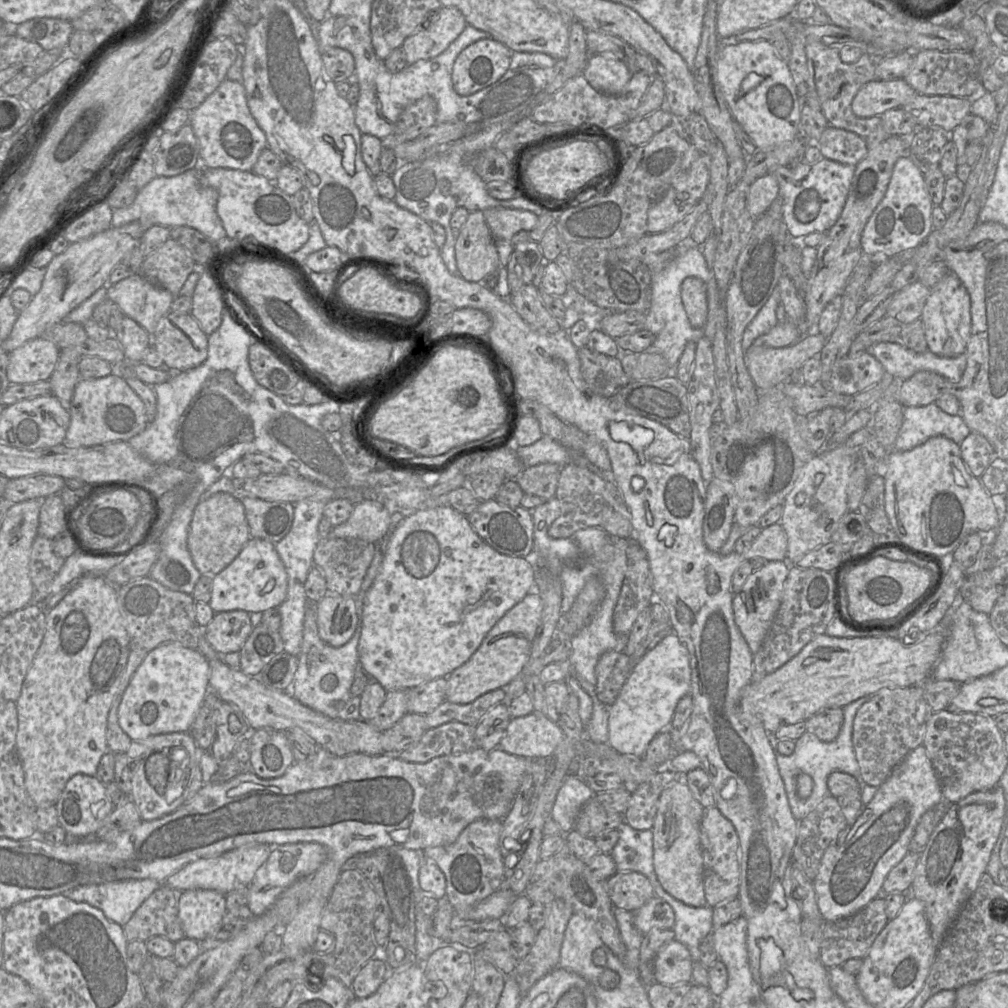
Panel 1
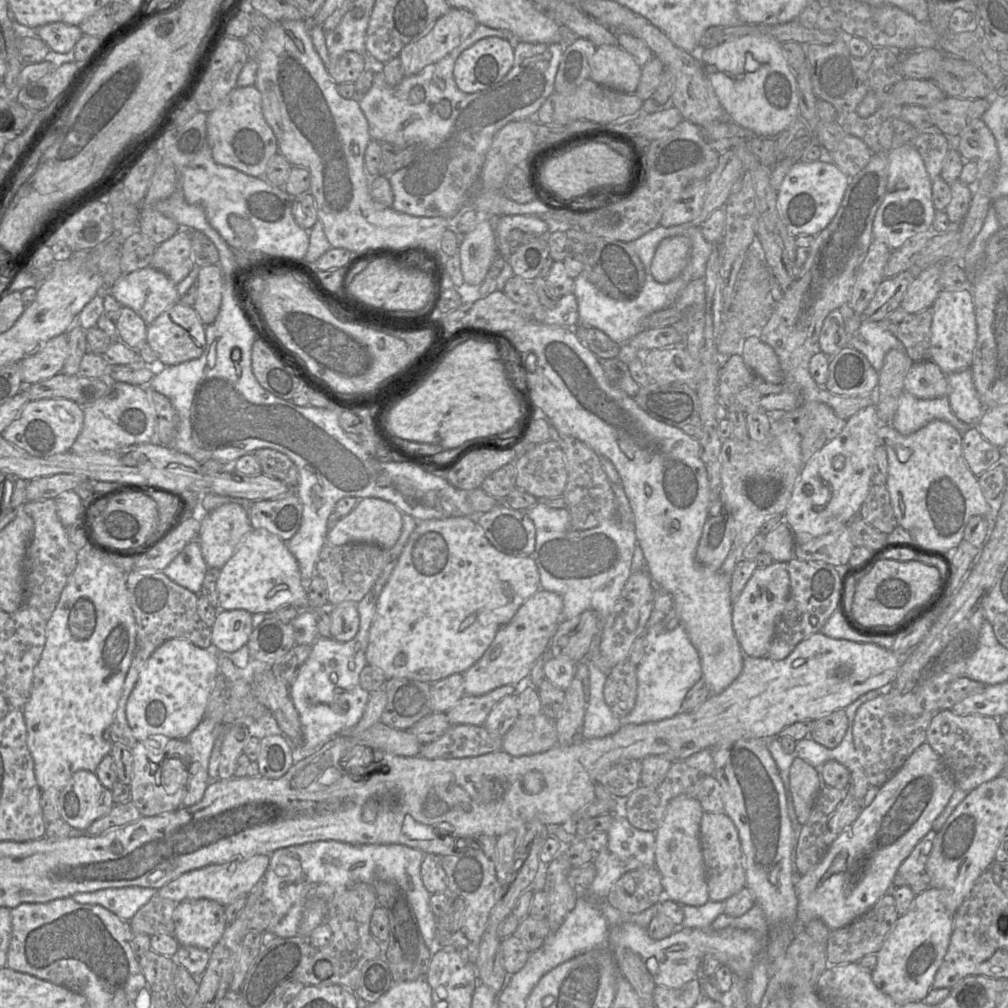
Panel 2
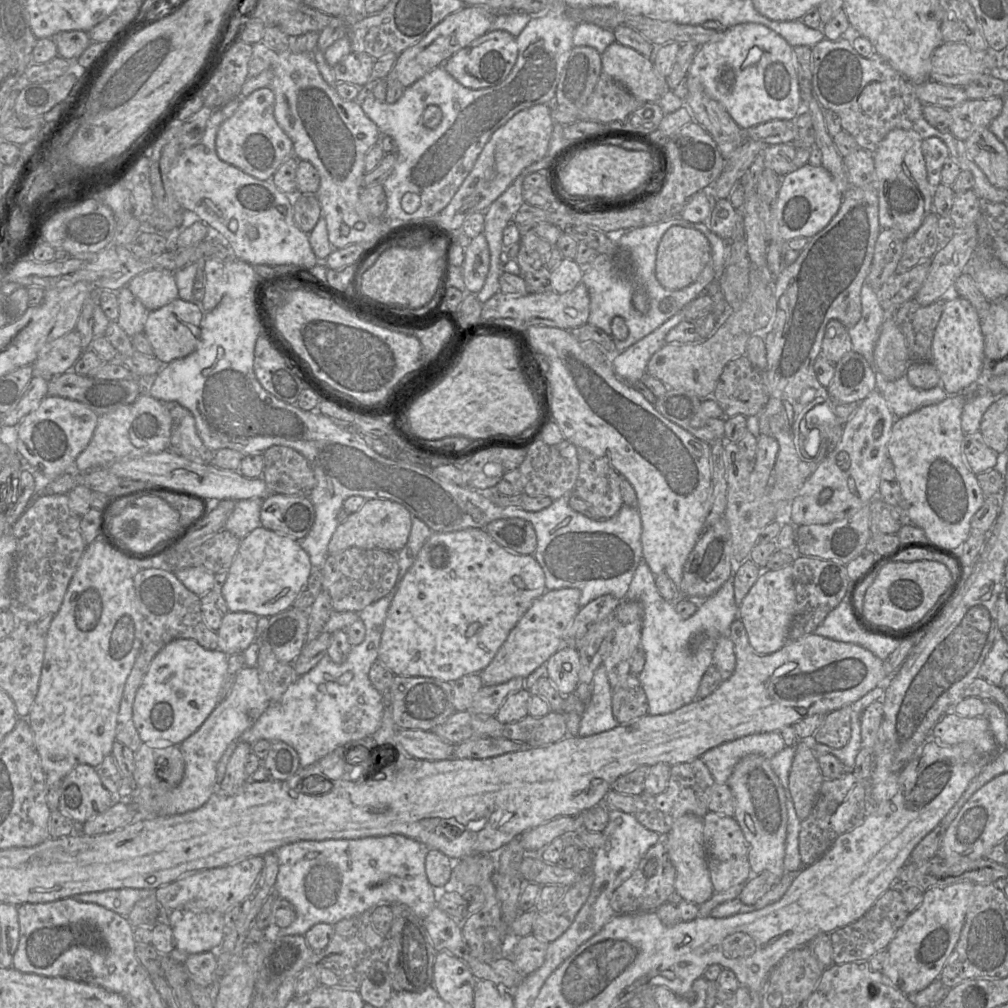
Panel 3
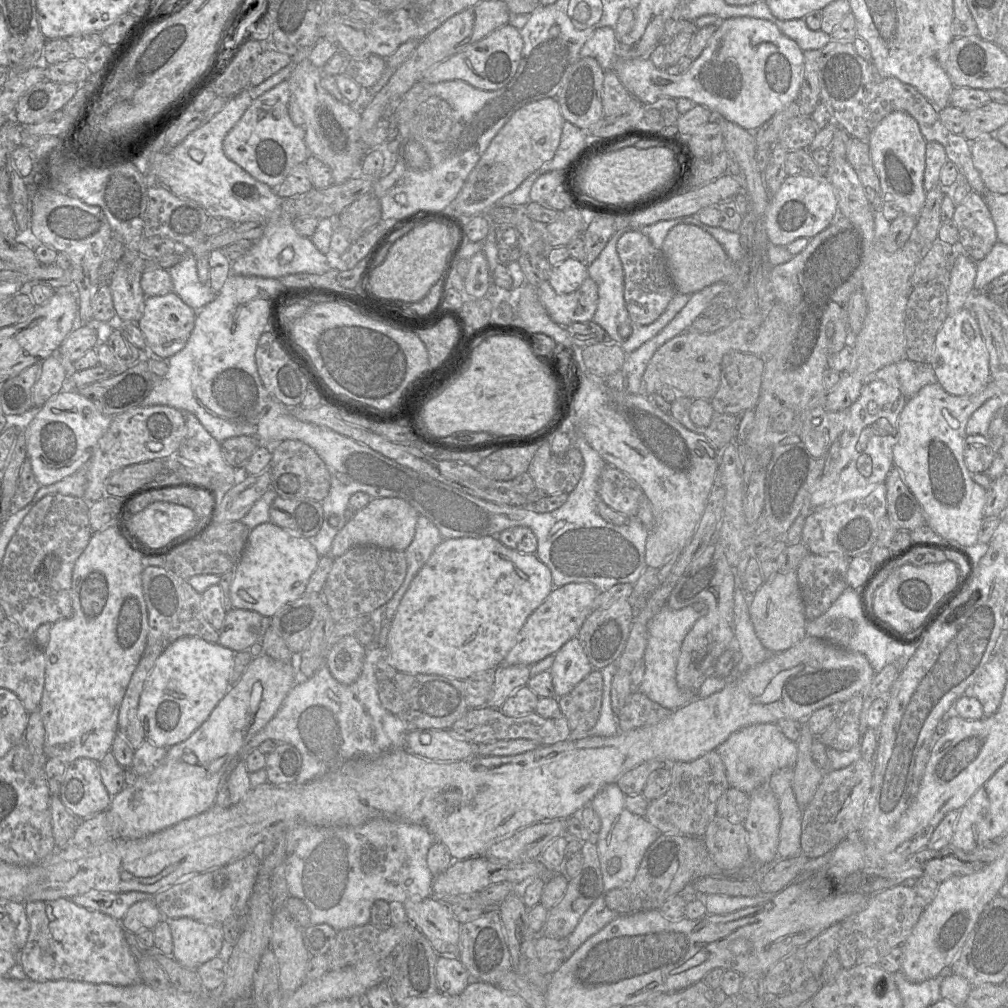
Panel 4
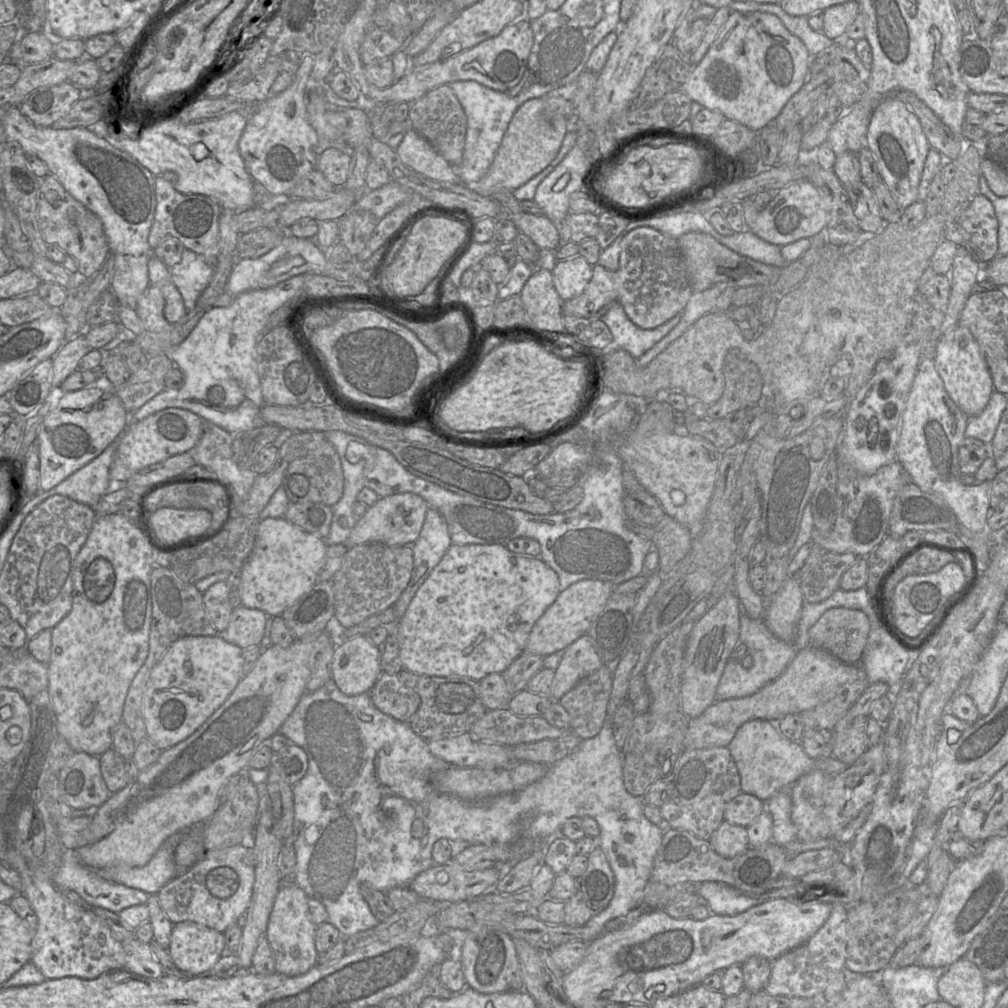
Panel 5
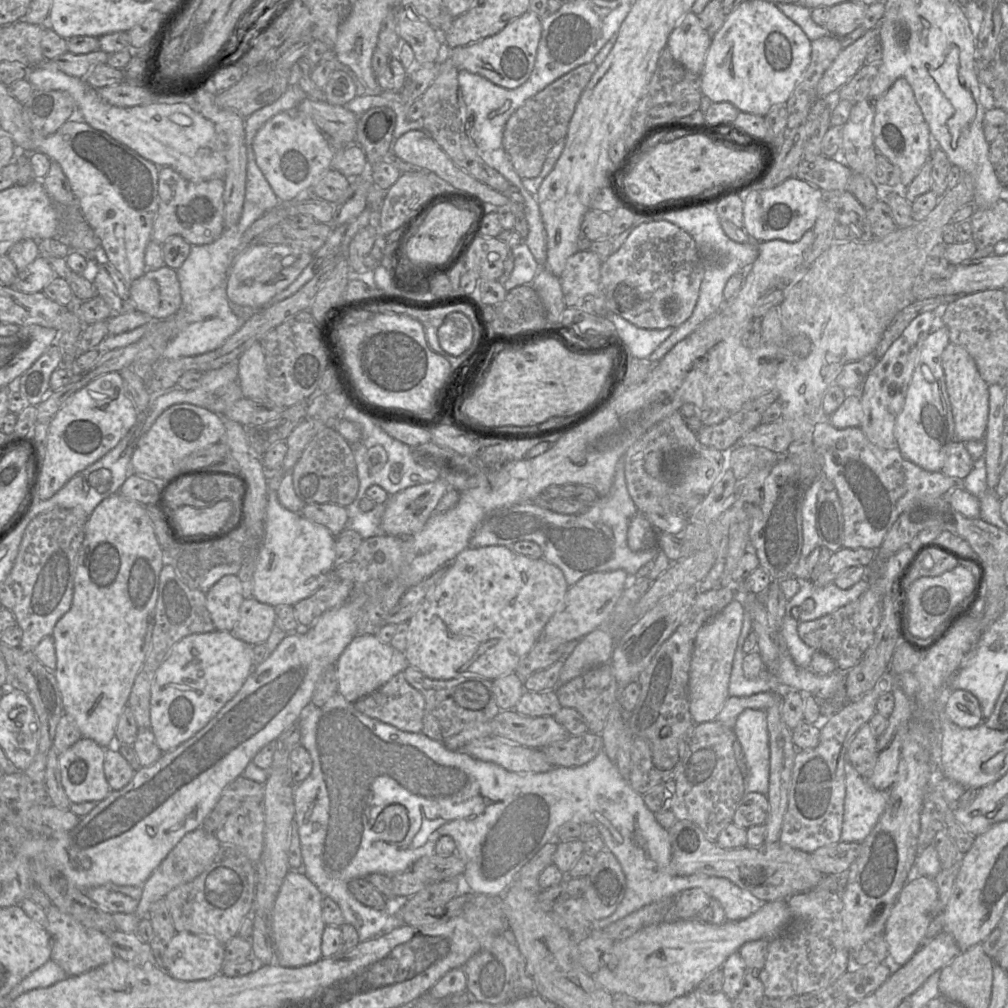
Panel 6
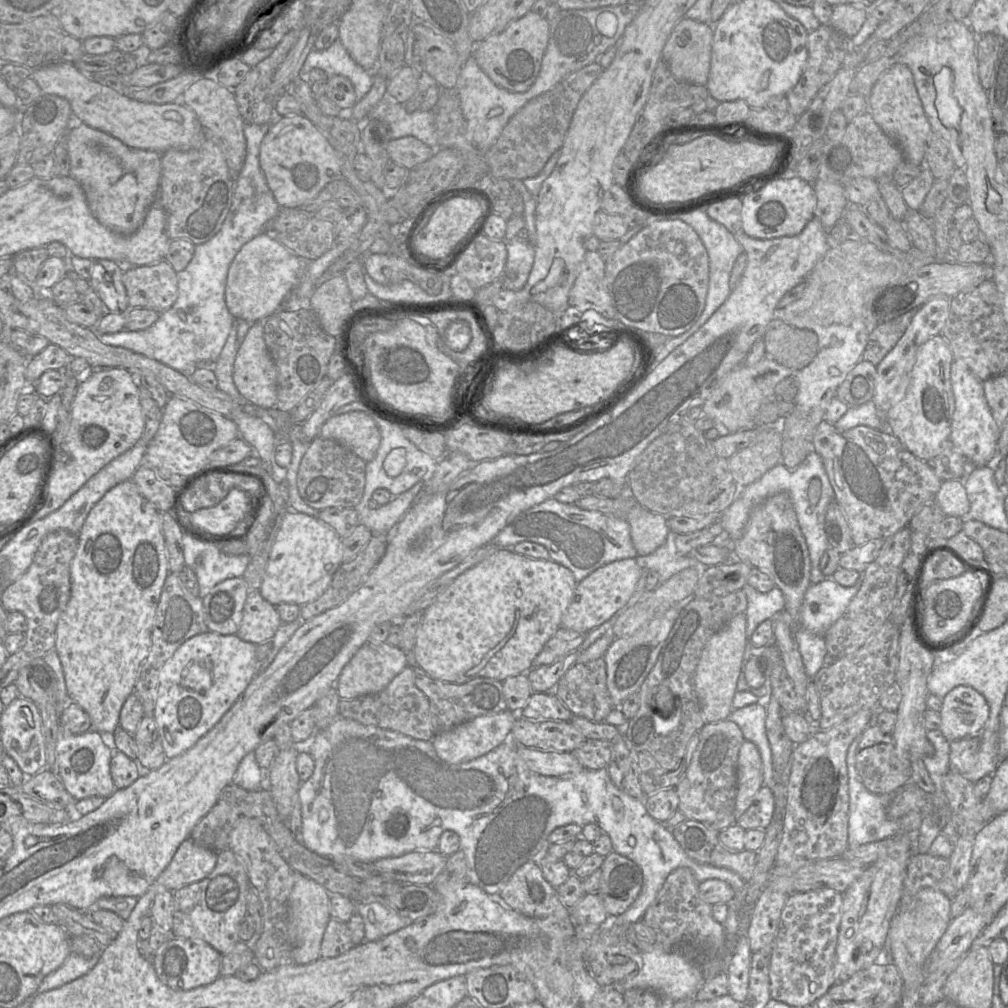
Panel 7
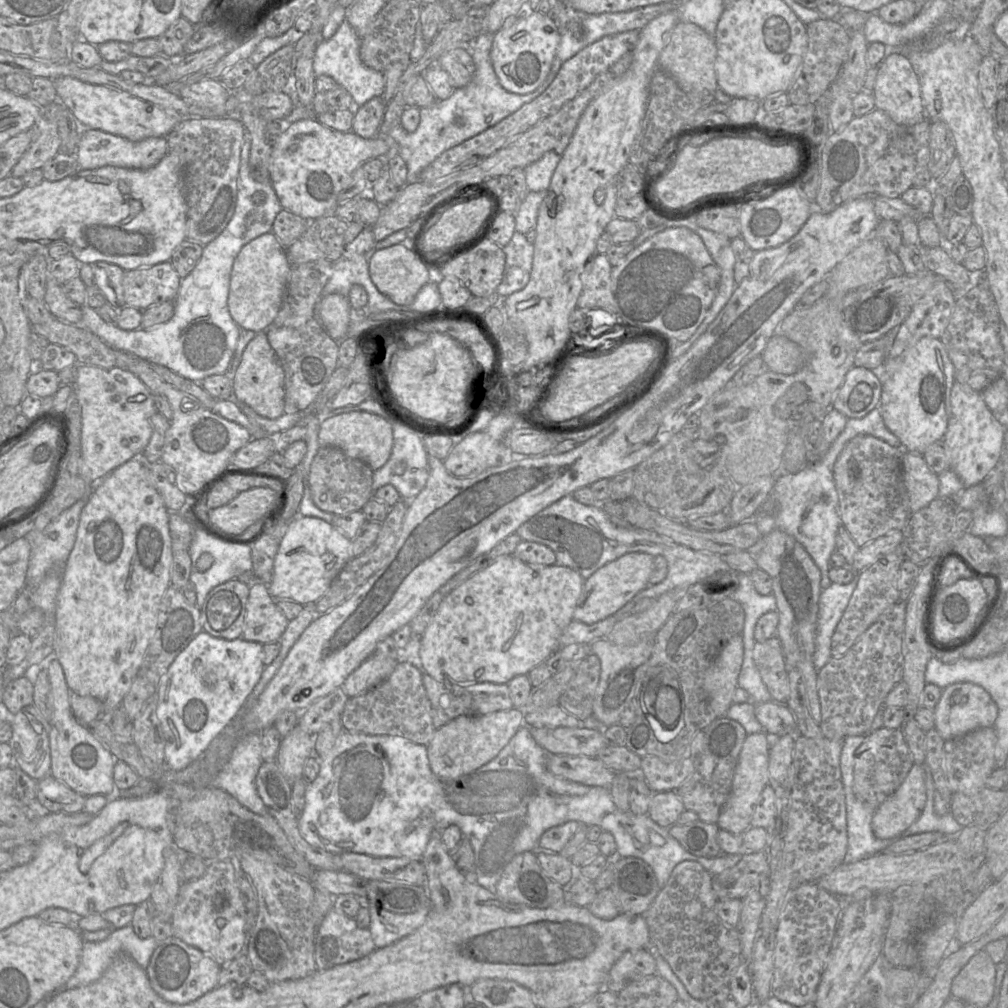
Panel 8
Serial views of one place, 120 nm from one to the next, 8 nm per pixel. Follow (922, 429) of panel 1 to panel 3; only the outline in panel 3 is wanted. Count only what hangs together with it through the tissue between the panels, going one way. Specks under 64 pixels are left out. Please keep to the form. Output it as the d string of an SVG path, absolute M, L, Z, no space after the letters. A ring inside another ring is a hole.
M876 371L876 390L884 397L895 418L904 417L924 406L937 404L948 397L942 385L929 390L913 387L904 374L895 381L889 381Z

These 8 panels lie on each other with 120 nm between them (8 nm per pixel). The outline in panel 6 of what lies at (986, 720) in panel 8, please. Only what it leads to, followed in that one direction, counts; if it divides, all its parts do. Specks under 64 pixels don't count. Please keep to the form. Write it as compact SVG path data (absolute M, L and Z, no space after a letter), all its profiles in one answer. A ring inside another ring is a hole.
M952 690L943 711L954 724L961 728L973 728L983 721L978 699L967 690Z

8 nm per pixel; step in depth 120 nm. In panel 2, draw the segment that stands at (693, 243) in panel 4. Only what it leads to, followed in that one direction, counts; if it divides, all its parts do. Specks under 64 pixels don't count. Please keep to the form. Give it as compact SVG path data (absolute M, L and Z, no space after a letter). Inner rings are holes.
M685 236L663 239L651 262L651 274L658 283L668 283L685 268L690 256L691 240Z

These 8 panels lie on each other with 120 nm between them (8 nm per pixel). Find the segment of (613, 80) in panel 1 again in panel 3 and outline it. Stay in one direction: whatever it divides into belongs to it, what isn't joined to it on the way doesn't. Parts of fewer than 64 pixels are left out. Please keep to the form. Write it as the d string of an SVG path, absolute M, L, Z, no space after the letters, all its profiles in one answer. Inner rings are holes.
M617 42L601 54L602 73L621 84L642 102L657 102L669 90L666 78L659 76L651 59Z

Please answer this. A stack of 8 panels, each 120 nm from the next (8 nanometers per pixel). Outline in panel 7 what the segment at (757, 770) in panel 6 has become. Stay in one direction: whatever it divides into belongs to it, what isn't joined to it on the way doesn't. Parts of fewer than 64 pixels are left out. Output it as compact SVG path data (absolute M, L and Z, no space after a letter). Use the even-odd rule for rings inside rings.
M759 699L757 703L734 709L729 719L739 726L745 740L751 741L757 746L763 764L763 786L773 789L773 758L766 733L766 717L766 706Z

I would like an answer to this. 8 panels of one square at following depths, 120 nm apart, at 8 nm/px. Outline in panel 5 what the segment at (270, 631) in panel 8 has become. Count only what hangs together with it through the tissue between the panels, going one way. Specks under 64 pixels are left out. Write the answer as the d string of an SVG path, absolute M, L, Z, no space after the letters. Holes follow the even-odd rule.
M239 605L233 609L226 630L220 634L224 640L243 650L259 646L264 636L267 617L262 610Z

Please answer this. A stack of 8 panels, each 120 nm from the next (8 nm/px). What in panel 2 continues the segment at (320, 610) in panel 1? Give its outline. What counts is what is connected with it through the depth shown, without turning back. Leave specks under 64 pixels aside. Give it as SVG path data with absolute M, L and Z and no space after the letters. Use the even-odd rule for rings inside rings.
M355 602L330 605L331 636L338 642L348 642L355 638L360 627L360 616Z

